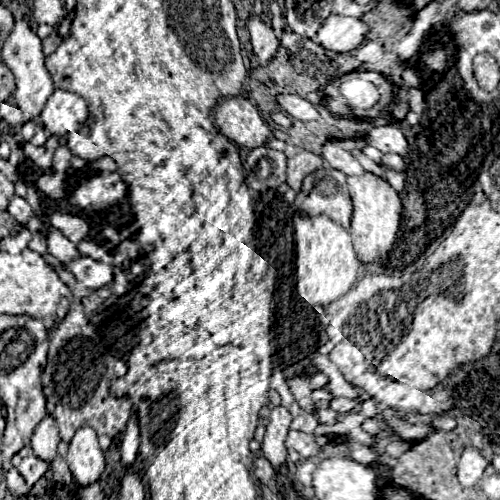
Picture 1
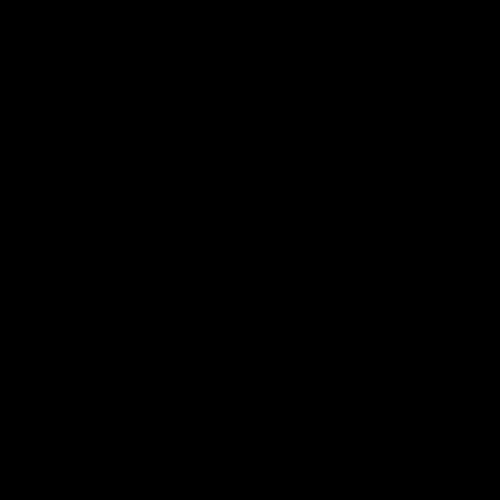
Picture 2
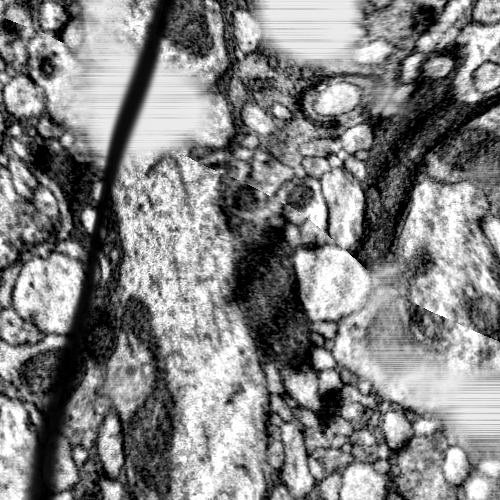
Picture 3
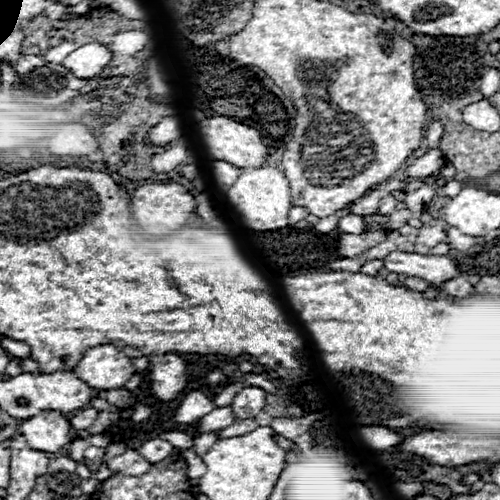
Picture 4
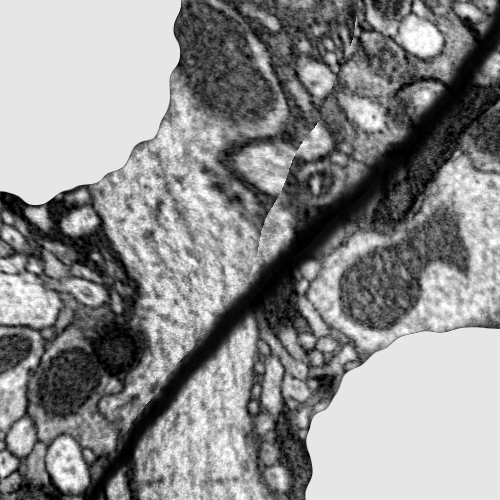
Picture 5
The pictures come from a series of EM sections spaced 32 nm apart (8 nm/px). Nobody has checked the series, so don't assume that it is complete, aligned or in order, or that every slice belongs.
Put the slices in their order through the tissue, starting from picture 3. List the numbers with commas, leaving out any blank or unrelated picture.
3, 4, 1, 5

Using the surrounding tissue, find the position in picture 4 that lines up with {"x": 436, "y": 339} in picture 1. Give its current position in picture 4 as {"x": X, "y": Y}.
{"x": 380, "y": 91}

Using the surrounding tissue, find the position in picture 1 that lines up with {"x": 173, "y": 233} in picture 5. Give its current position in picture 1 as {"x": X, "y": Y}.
{"x": 173, "y": 188}

